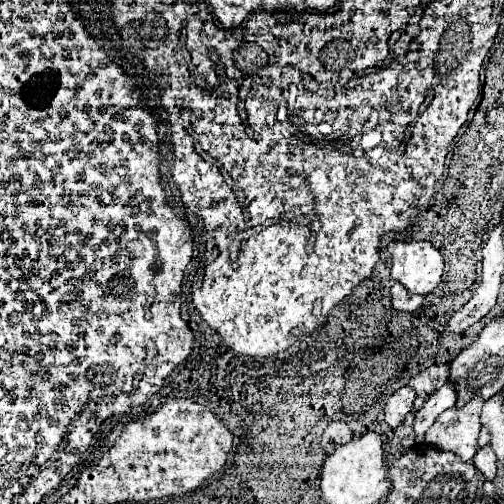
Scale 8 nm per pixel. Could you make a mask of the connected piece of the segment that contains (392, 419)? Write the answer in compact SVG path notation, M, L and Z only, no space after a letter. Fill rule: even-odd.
M402 387L398 391L400 393L394 393L392 399L388 399L388 403L384 407L384 421L392 429L396 429L404 421L404 417L412 411L412 403L416 397L416 393L410 387Z

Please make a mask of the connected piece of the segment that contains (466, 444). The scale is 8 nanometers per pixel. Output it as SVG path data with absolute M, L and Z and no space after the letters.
M480 397L466 403L462 409L444 411L436 423L426 431L426 445L442 451L452 451L460 459L470 461L478 451L480 433L480 409L484 401Z

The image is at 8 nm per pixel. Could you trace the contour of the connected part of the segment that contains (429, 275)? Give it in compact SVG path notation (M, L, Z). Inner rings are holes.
M394 241L388 251L392 255L392 277L408 291L428 295L440 285L444 259L430 241Z

